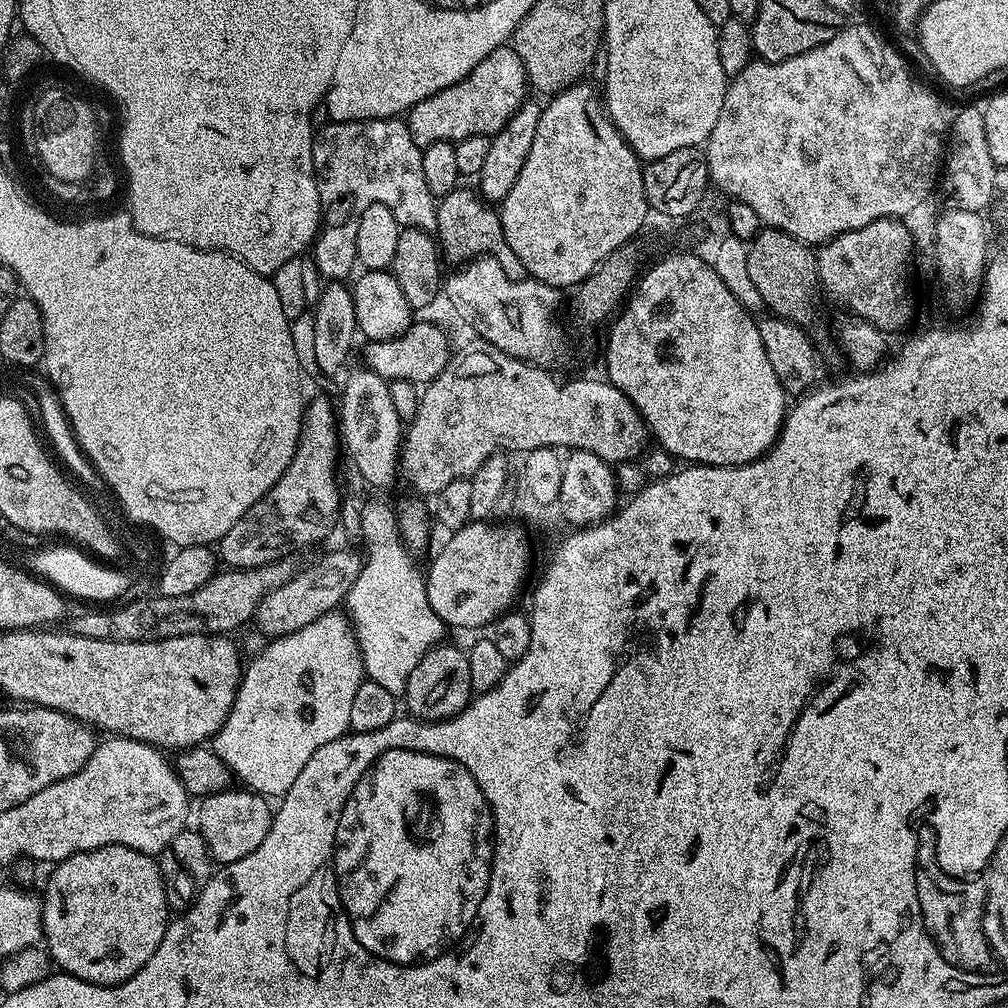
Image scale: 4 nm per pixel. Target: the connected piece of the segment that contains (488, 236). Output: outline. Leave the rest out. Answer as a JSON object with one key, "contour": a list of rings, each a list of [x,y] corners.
{"contour":[[[457,186],[454,191],[439,197],[436,205],[435,239],[443,253],[456,262],[467,262],[473,258],[492,256],[506,270],[511,280],[523,280],[528,276],[526,266],[522,266],[518,254],[510,250],[510,242],[506,242],[506,234],[502,230],[499,211],[480,195],[475,187]]]}

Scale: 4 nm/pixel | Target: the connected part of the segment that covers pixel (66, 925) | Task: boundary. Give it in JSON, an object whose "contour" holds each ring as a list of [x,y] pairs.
{"contour":[[[111,844],[110,846],[102,846],[95,848],[89,852],[79,852],[70,858],[59,861],[55,865],[56,868],[52,872],[52,877],[48,880],[48,885],[42,891],[42,911],[44,914],[44,934],[43,939],[46,941],[46,951],[54,961],[55,967],[61,973],[77,976],[83,980],[89,980],[92,984],[122,984],[129,980],[131,976],[138,970],[142,970],[146,966],[146,962],[150,962],[150,958],[154,954],[154,950],[158,950],[158,946],[162,942],[162,938],[166,934],[170,923],[170,905],[168,902],[168,892],[164,888],[164,878],[162,868],[159,863],[155,864],[153,857],[146,852],[139,852],[133,848],[127,848],[121,844]]]}

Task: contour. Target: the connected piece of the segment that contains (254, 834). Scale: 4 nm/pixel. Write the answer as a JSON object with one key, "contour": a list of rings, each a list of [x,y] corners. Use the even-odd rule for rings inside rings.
{"contour":[[[251,790],[232,791],[213,792],[199,801],[198,831],[213,861],[220,866],[238,862],[238,858],[246,858],[246,854],[258,850],[258,846],[262,846],[262,838],[266,838],[270,830],[274,815],[273,809],[268,809],[269,801],[260,793]]]}

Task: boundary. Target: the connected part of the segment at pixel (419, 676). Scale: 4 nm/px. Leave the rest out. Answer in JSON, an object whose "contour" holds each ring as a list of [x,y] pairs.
{"contour":[[[441,642],[431,648],[410,673],[402,700],[403,703],[408,703],[408,708],[412,711],[409,713],[413,717],[421,720],[447,720],[458,715],[469,700],[473,699],[467,651],[448,643]]]}

